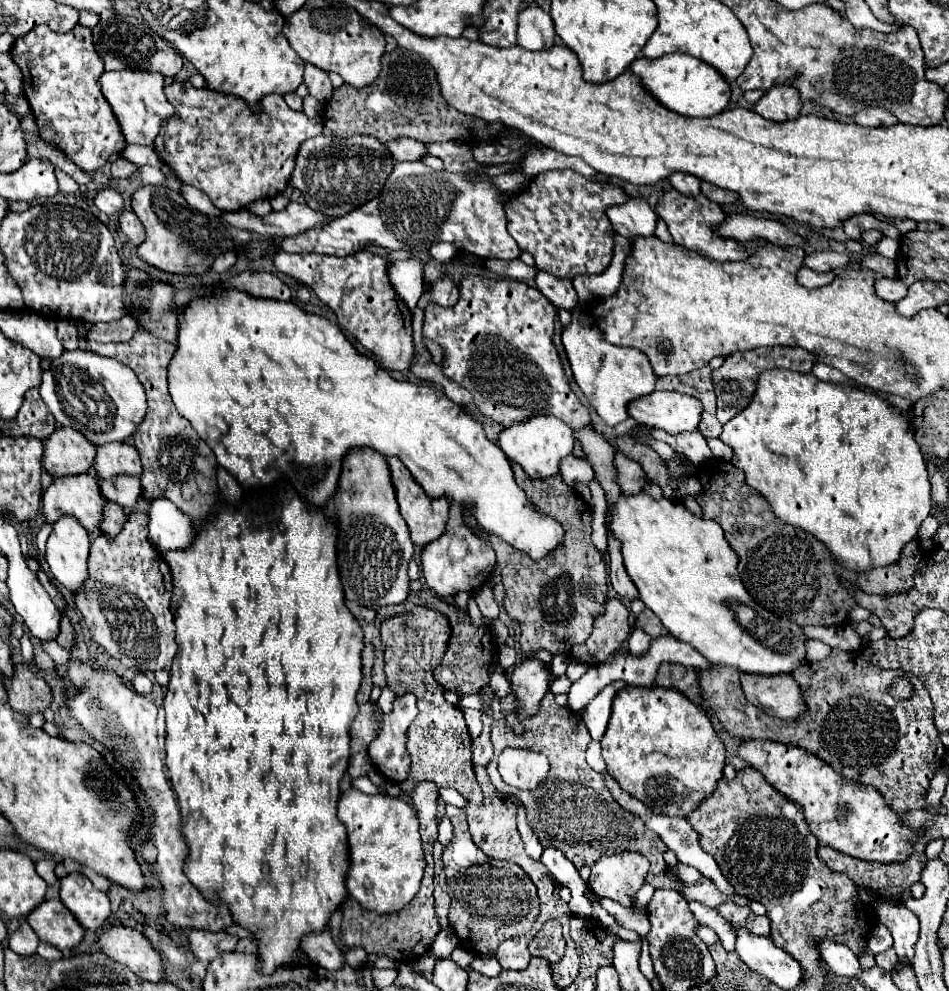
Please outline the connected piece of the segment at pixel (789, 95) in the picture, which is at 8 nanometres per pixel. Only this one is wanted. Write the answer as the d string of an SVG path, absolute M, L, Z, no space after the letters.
M779 85L769 89L753 105L753 109L769 121L791 121L791 119L797 119L801 113L801 97L795 87Z

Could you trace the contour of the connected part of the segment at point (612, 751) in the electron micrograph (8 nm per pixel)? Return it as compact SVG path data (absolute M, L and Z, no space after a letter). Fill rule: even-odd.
M627 685L623 691L619 691L619 695L613 699L613 713L601 747L611 777L615 777L629 795L643 801L651 813L687 817L691 809L695 809L697 803L701 803L723 777L725 747L717 737L711 719L703 709L693 705L675 689Z

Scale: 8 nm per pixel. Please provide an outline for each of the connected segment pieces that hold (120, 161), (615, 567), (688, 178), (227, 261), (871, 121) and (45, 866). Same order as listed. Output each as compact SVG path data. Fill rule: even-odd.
M117 157L117 159L111 163L111 175L113 175L115 179L131 177L131 175L135 175L137 171L139 171L139 167L137 167L135 163L123 159L123 157Z
M609 533L609 557L611 557L611 585L615 589L615 593L621 597L621 599L639 599L639 593L637 593L637 587L633 585L633 581L629 579L627 571L625 571L625 565L623 565L623 559L621 559L621 549L619 549L619 543L611 537Z
M673 173L669 177L669 183L683 195L693 195L697 197L701 193L701 187L699 187L699 179L695 175L689 175L689 173Z
M225 253L225 255L221 255L219 259L215 259L215 263L213 263L213 271L217 271L217 273L225 273L225 271L229 271L229 269L235 265L235 261L237 261L237 257L235 257L233 253Z
M883 107L863 109L853 117L853 121L863 127L889 127L889 125L899 123L899 119L895 115L891 115L889 111L885 111Z
M45 857L45 859L37 859L35 861L35 867L37 867L37 873L51 885L57 877L55 877L55 873L53 873L53 869L55 869L55 861L51 859L51 857Z

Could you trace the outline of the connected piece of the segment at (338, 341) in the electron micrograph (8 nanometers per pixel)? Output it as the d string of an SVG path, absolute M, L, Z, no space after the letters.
M227 291L227 295L219 295L219 299L217 299L217 295L215 297L205 297L205 299L195 299L187 307L187 311L183 311L181 321L179 321L177 351L175 351L175 357L173 357L171 365L169 365L169 393L171 393L171 399L173 399L175 407L177 407L177 411L185 419L189 419L193 429L209 443L209 447L217 455L219 465L225 471L229 471L239 481L239 485L243 489L261 489L261 487L269 487L269 485L273 485L273 483L277 483L281 479L287 479L295 487L295 491L301 495L301 499L307 503L309 509L313 509L313 507L325 509L331 495L337 491L337 483L339 483L339 475L341 475L341 463L343 463L345 455L351 449L369 447L369 449L381 453L383 457L401 459L403 465L407 465L407 469L411 471L413 479L419 481L419 487L425 491L427 497L431 497L431 499L445 497L445 499L451 499L451 501L459 503L461 507L467 507L471 511L471 515L477 519L477 523L479 523L479 527L483 531L487 531L489 535L497 535L499 539L509 543L511 547L523 551L525 555L529 555L535 561L543 559L545 555L549 555L551 551L555 551L555 547L559 547L563 543L563 537L565 537L563 527L553 517L539 511L527 499L527 495L523 493L523 489L517 485L517 481L513 477L511 461L507 459L507 455L495 443L491 443L485 437L485 431L483 431L481 423L473 421L459 405L449 401L441 389L393 379L377 361L361 355L347 341L347 337L341 333L341 329L337 325L329 323L323 317L317 317L317 315L301 311L293 301L255 299L255 297L251 297L247 293L241 293L241 291Z

